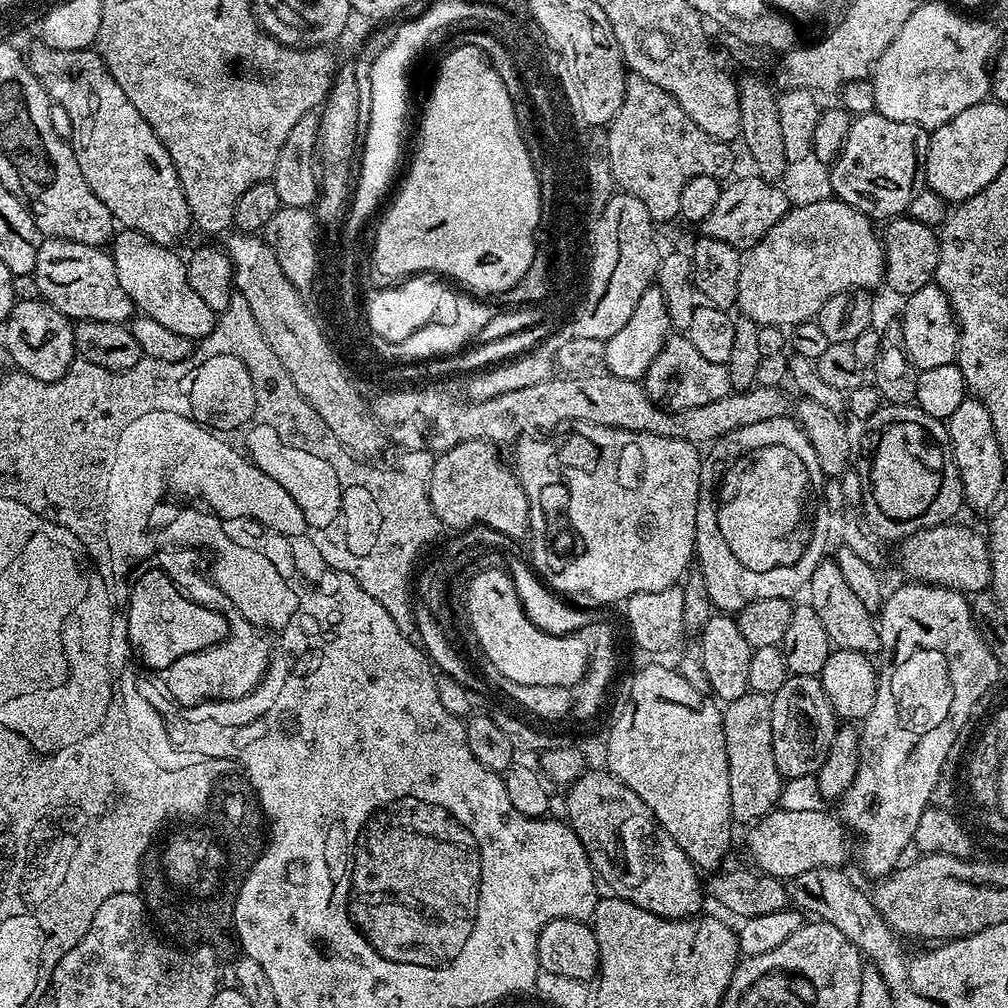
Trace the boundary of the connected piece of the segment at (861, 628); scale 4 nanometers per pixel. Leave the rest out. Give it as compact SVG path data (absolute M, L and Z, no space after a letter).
M825 558L820 561L810 578L806 596L818 618L822 618L822 626L826 626L826 634L836 648L854 650L870 657L875 657L881 651L877 617L866 610L862 602L858 602L858 597L854 595L854 590L850 590L846 578L842 578L842 570L838 570L835 559Z

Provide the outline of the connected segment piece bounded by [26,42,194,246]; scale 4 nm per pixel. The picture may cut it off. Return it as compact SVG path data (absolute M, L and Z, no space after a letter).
M37 42L32 49L27 49L26 59L29 70L48 91L49 100L62 106L66 114L70 114L72 127L70 143L78 158L78 170L82 170L86 186L90 186L90 190L98 194L98 198L106 206L106 210L110 210L112 219L117 225L141 232L146 238L165 246L176 246L188 231L193 231L190 206L186 202L178 170L174 170L174 162L166 146L162 146L150 122L146 122L146 118L142 118L142 114L134 110L134 102L126 98L126 90L122 90L122 86L114 82L114 74L108 69L99 52L92 48L58 50L43 42Z

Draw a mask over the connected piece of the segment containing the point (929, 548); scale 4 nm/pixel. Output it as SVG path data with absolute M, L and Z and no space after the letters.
M961 522L939 524L933 528L923 528L899 541L896 560L912 582L940 584L943 588L953 588L956 592L975 594L991 589L992 549L972 528Z

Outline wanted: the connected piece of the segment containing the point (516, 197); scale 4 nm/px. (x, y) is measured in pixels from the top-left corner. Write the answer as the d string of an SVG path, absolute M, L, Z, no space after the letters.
M467 42L452 48L439 61L440 69L436 72L436 81L432 84L432 93L428 96L428 105L424 108L424 121L420 124L420 145L416 148L416 157L408 168L408 177L400 188L400 193L395 193L394 199L388 205L386 218L382 218L384 225L378 226L378 242L370 248L372 264L384 276L400 276L399 278L415 277L417 274L439 274L449 281L457 280L465 284L473 293L480 292L508 292L515 289L531 270L532 259L535 258L535 248L538 243L538 229L540 228L540 182L537 176L537 165L524 145L525 133L520 132L518 122L515 121L514 106L510 94L502 78L497 74L491 60L485 56L482 49L475 43Z

